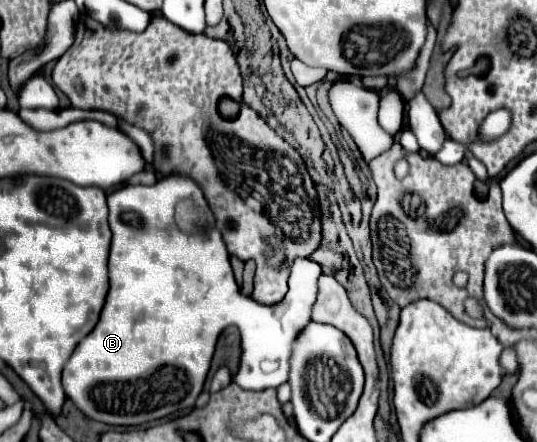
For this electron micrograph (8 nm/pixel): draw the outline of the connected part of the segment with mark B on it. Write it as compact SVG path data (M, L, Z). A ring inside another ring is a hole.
M182 174L160 178L152 186L122 186L108 194L112 230L108 264L110 290L96 328L76 346L62 372L66 396L92 420L114 426L138 426L192 408L202 392L220 332L238 322L242 356L232 381L246 390L278 388L288 382L292 344L306 328L308 320L312 320L310 316L318 298L318 278L322 276L322 268L312 260L296 258L290 270L290 290L286 298L280 304L272 304L272 308L254 304L250 298L242 296L236 286L230 254L220 230L212 228L206 236L204 232L188 234L174 224L174 208L178 200L190 198L192 194L202 194L202 190L190 176Z

